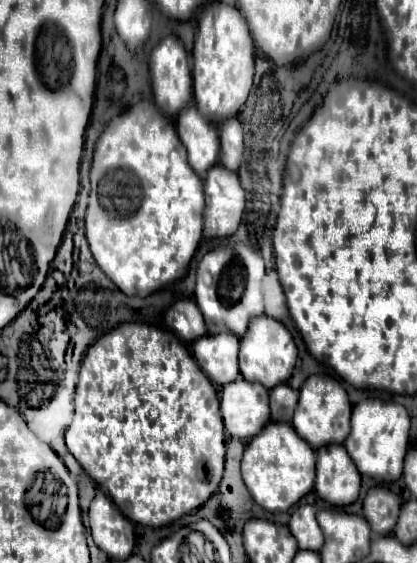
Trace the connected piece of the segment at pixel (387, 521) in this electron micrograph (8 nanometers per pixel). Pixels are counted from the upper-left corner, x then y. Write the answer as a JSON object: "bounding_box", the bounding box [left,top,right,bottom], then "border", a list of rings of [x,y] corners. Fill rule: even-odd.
{"bounding_box":[363,487,401,535],"border":[[[371,487],[363,501],[363,515],[371,529],[389,535],[397,523],[401,499],[389,487]]]}

